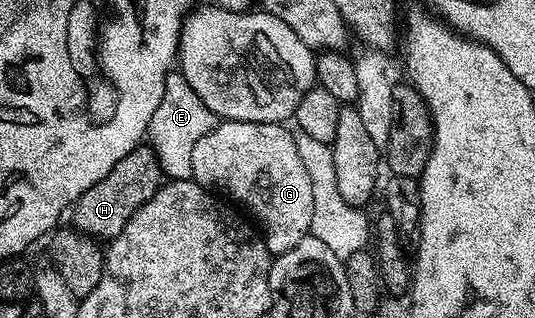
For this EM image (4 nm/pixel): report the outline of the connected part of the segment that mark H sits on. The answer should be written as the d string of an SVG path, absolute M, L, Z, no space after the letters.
M147 144L135 146L133 152L129 152L129 156L121 156L121 160L113 164L109 173L97 184L93 184L93 188L86 190L75 202L69 214L69 218L75 221L74 229L96 240L110 240L117 237L121 228L129 224L133 212L137 212L137 208L149 201L159 190L165 178L159 162L161 162L160 155Z

